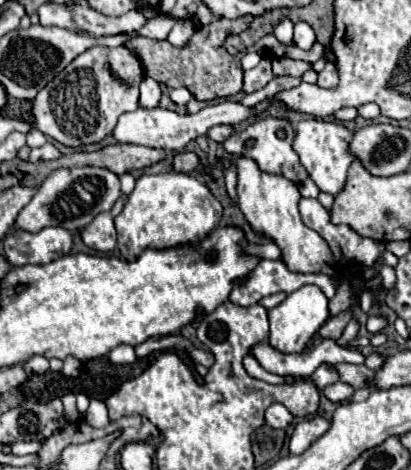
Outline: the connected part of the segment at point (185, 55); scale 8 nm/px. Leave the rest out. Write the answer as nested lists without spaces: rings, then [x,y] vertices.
[[[239,17],[239,19],[215,19],[211,25],[199,27],[195,35],[191,37],[189,45],[185,49],[173,47],[167,41],[153,41],[147,37],[133,37],[127,41],[127,49],[135,53],[143,65],[145,75],[153,77],[159,83],[165,83],[167,87],[187,87],[197,99],[211,101],[219,97],[229,97],[241,91],[243,85],[243,71],[241,71],[241,53],[229,55],[223,47],[225,39],[229,35],[239,35],[253,17]]]

